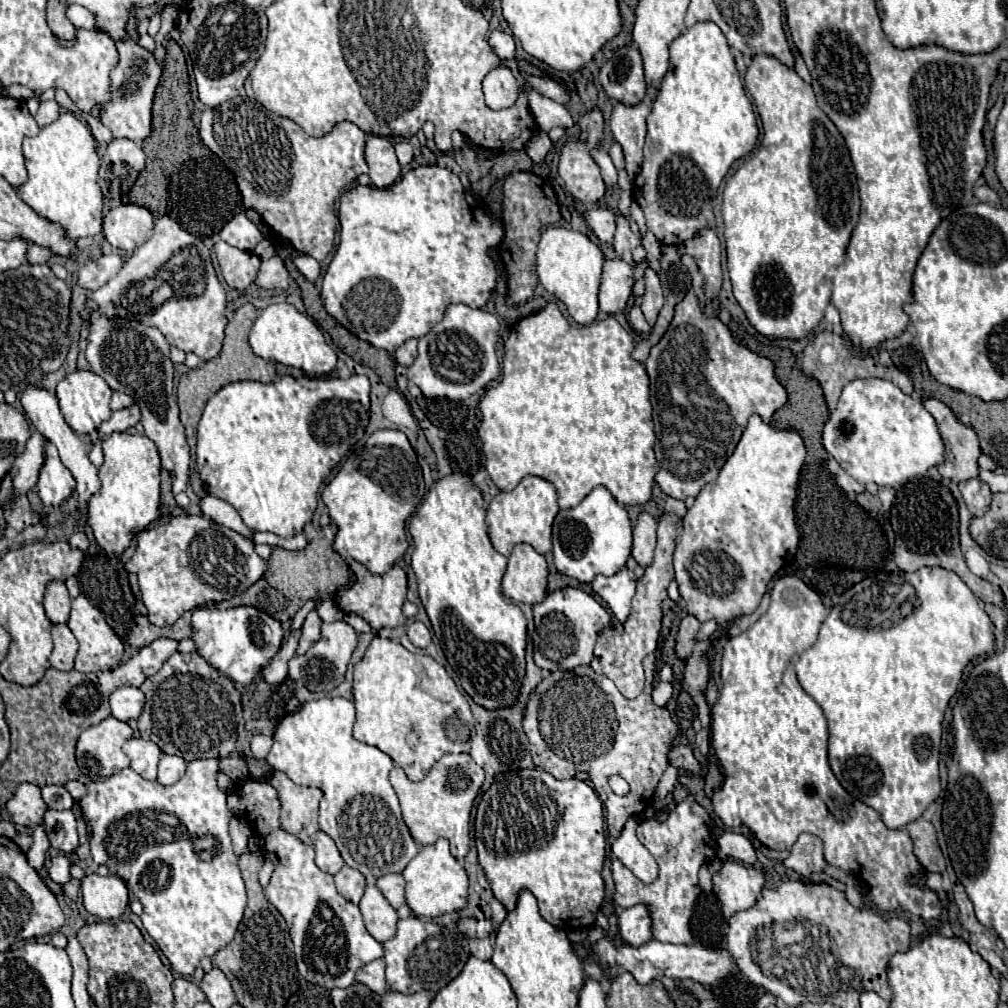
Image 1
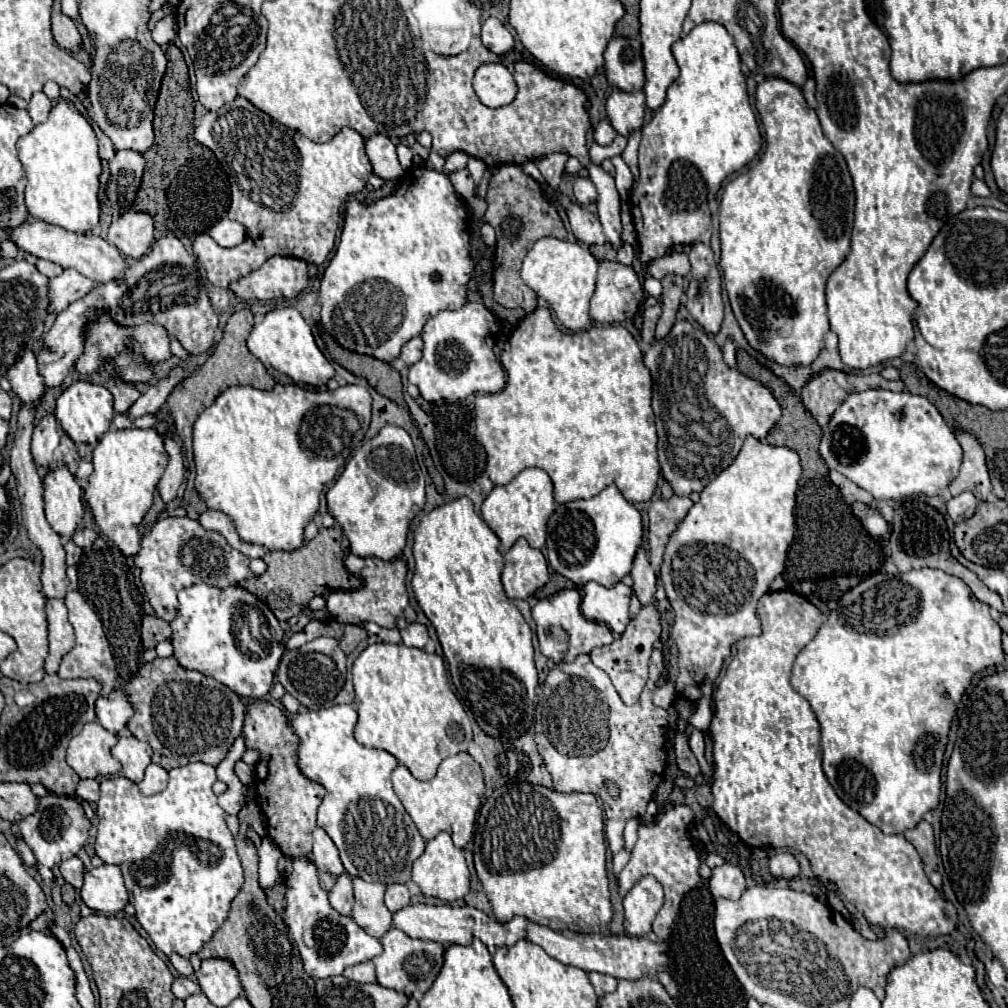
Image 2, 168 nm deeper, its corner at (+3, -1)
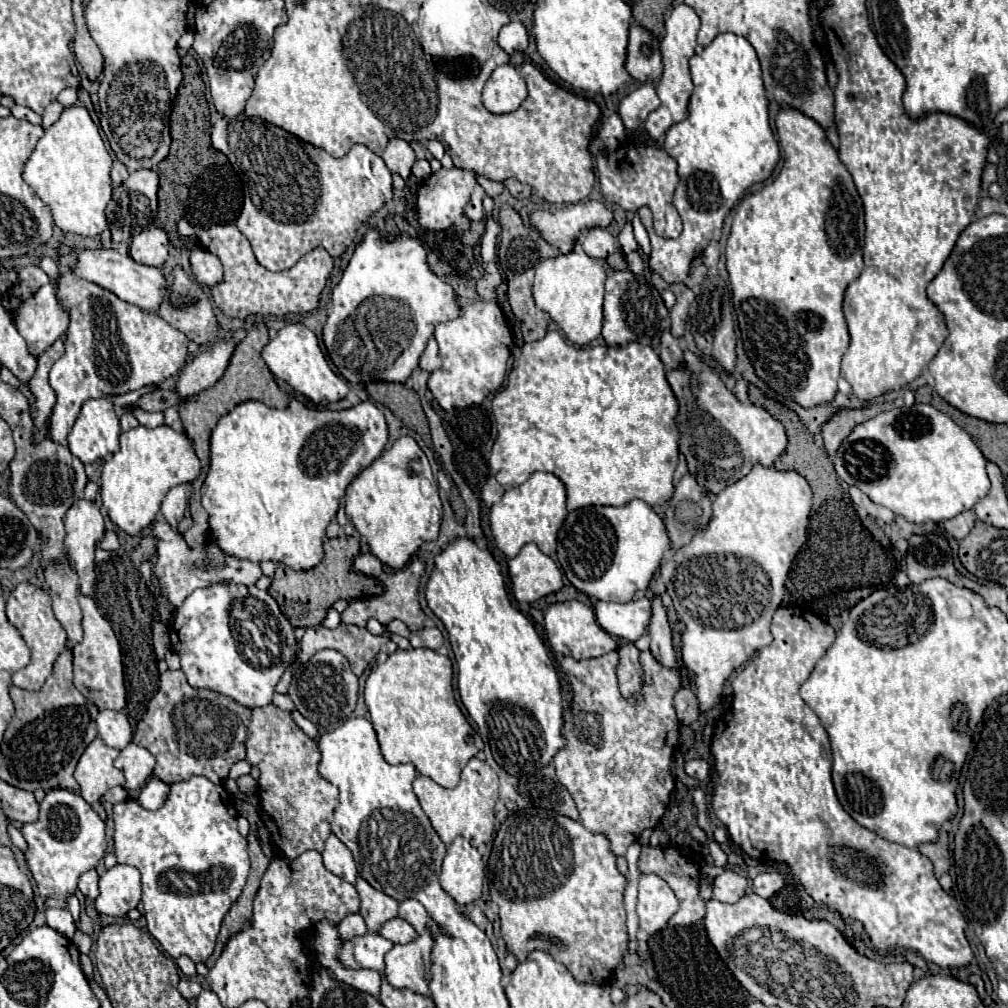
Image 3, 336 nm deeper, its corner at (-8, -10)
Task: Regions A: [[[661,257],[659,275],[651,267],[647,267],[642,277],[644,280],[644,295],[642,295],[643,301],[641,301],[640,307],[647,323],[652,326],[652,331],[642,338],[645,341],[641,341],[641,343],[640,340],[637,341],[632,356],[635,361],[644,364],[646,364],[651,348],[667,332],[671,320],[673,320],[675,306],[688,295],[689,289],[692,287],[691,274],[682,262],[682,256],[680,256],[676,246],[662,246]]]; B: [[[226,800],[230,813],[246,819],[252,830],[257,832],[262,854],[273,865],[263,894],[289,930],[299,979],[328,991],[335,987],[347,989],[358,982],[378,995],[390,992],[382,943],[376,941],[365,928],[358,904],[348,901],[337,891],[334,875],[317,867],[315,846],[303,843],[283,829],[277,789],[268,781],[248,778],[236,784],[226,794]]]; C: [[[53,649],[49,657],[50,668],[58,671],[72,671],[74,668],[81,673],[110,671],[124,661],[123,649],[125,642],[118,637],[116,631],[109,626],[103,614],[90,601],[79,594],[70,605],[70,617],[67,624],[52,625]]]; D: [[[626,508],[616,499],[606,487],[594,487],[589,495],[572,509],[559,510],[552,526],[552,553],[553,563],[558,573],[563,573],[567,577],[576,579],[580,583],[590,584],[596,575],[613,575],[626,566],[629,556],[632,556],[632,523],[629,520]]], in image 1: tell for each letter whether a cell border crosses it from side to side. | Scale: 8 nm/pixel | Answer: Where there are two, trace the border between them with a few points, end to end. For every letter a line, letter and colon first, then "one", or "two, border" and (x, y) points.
A: two, border (658, 275), (663, 303), (652, 326)
B: two, border (383, 958), (377, 958), (364, 964), (355, 974), (356, 981)
C: two, border (66, 624), (77, 642), (74, 667)
D: one

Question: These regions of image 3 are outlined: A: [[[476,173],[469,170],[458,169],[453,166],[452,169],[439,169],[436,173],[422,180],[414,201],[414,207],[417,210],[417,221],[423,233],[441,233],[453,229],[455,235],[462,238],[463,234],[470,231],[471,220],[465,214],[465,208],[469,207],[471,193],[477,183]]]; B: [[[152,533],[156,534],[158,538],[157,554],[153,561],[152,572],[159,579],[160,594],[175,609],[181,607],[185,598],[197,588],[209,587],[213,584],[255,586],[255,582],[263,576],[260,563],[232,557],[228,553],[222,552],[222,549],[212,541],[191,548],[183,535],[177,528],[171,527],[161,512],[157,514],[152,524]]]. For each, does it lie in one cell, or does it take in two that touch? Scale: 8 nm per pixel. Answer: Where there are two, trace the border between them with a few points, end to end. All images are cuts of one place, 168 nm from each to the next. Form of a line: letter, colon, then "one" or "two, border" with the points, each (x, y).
A: one
B: one

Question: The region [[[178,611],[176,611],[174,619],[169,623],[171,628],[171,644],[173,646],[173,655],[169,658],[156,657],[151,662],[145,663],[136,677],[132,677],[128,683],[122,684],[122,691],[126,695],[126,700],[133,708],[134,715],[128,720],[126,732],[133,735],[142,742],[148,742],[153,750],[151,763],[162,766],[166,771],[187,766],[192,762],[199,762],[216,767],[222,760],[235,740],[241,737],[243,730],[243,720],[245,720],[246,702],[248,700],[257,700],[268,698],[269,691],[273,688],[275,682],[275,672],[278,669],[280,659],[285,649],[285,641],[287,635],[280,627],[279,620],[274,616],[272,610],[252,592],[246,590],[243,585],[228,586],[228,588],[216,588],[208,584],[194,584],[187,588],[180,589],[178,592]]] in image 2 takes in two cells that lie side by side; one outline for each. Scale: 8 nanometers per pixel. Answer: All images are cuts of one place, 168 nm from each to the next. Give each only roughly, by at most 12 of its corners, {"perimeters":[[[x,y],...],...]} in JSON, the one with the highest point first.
{"perimeters":[[[242,584],[180,589],[178,664],[268,698],[287,638]],[[156,657],[121,686],[166,771],[218,766],[245,700]]]}

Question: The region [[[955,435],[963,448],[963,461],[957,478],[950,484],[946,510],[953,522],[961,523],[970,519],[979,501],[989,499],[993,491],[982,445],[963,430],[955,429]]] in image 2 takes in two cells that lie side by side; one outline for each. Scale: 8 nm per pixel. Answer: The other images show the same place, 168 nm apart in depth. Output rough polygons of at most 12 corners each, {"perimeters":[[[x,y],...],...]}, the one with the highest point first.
{"perimeters":[[[955,429],[963,448],[950,496],[970,492],[986,501],[993,491],[984,449]],[[962,492],[946,498],[946,510],[953,522],[973,516],[979,501]]]}

